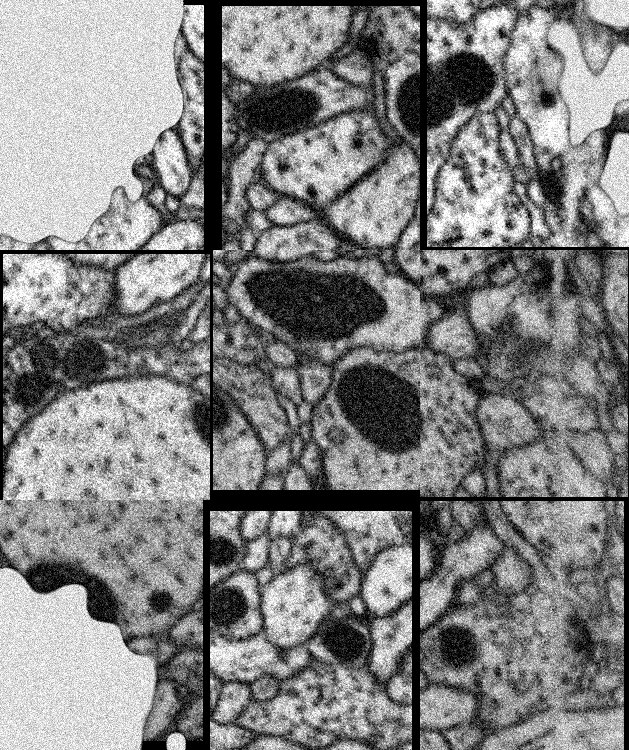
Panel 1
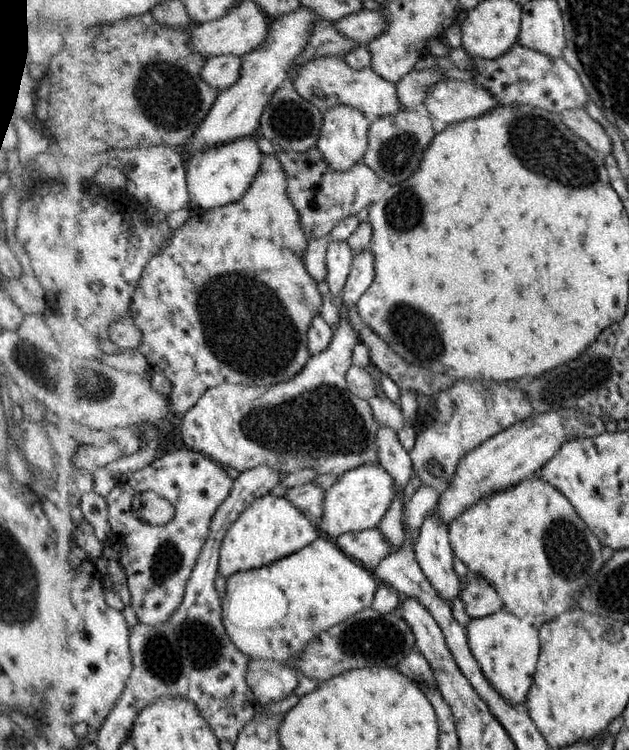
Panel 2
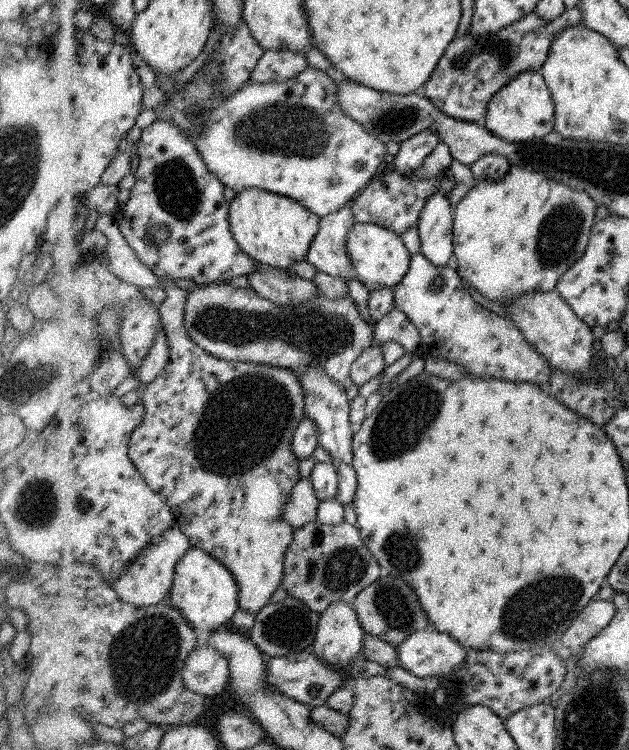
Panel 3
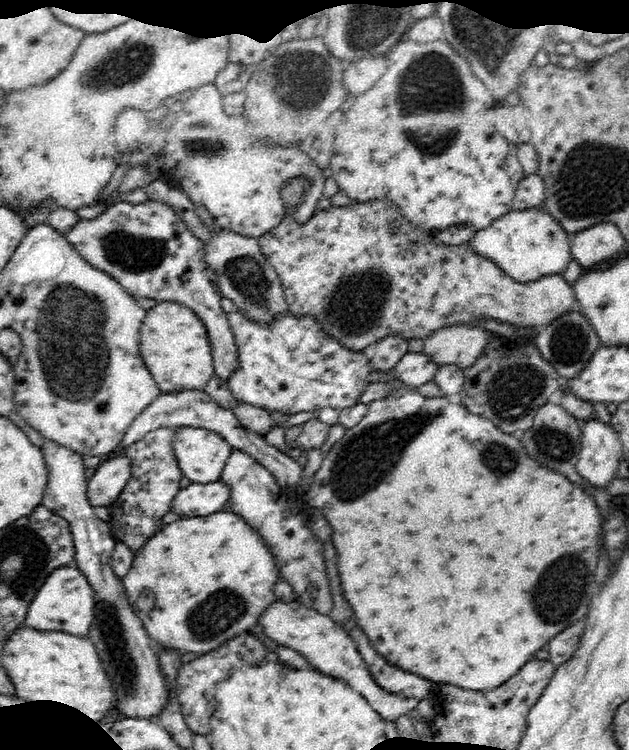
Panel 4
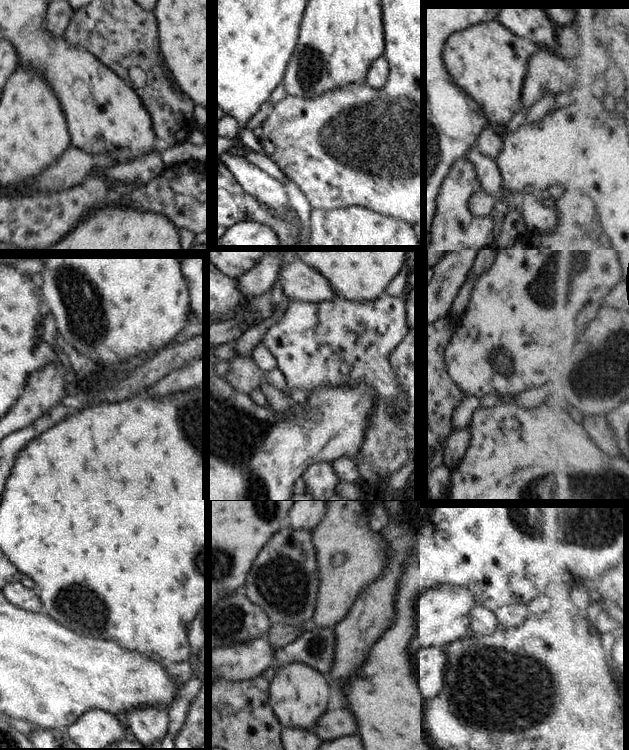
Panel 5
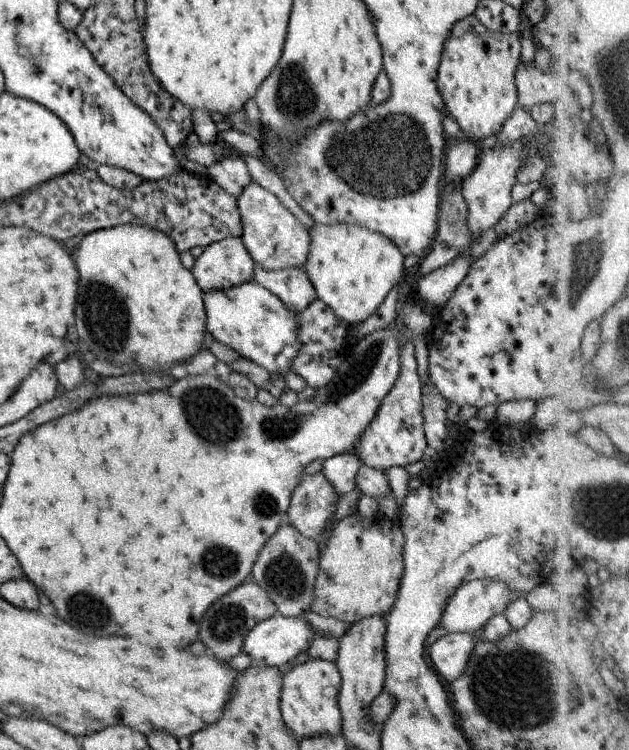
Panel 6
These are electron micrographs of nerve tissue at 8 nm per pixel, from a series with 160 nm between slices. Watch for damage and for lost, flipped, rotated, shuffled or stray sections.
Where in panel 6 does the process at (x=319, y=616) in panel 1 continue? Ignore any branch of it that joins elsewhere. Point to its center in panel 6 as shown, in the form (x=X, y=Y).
(x=309, y=695)

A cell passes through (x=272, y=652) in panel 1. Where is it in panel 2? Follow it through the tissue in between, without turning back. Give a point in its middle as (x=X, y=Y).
(x=326, y=81)

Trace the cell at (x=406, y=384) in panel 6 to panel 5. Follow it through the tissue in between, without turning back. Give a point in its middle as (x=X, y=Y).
(x=336, y=343)

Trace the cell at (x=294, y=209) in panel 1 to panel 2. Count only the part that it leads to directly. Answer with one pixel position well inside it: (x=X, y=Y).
(x=367, y=547)

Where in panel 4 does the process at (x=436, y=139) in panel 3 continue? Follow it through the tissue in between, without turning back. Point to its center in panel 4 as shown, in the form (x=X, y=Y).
(x=107, y=484)

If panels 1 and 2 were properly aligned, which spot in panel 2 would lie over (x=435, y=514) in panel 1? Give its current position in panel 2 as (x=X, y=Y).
(x=195, y=231)

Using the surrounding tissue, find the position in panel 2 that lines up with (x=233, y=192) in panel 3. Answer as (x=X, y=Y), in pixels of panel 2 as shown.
(x=228, y=555)

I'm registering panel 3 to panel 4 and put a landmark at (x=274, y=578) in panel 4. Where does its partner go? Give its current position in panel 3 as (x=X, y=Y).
(x=514, y=324)

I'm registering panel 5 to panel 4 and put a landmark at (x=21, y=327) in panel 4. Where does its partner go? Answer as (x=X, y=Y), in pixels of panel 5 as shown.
(x=385, y=77)

